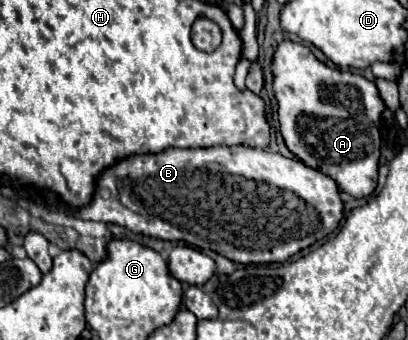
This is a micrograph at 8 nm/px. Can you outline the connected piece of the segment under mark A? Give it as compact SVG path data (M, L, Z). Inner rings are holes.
M282 41L276 47L270 69L274 77L274 97L278 101L280 133L286 147L304 165L332 177L342 193L352 197L370 195L378 183L378 123L384 111L384 101L380 99L376 85L362 75L324 65L308 47L292 41ZM300 117L316 119L314 131L304 129L306 133L300 133Z

